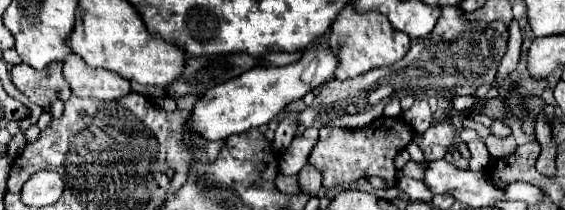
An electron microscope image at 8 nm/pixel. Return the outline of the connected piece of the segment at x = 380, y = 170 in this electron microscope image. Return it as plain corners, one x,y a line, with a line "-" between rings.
379,118
371,126
363,130
349,130
325,126
319,130
319,140
309,154
309,164
315,166
323,176
323,186
333,188
341,184
353,184
365,176
379,176
385,180
387,188
397,186
397,168
395,168
395,152
403,150
415,132
401,118

